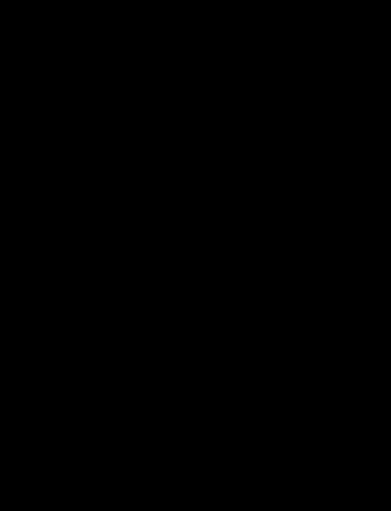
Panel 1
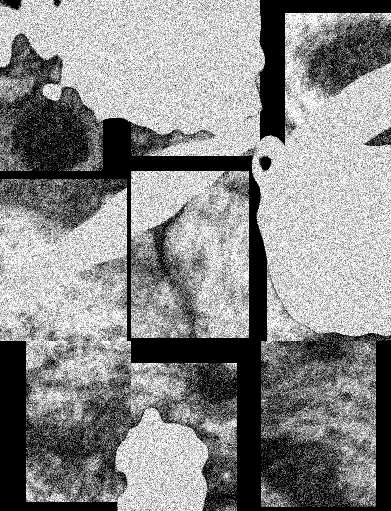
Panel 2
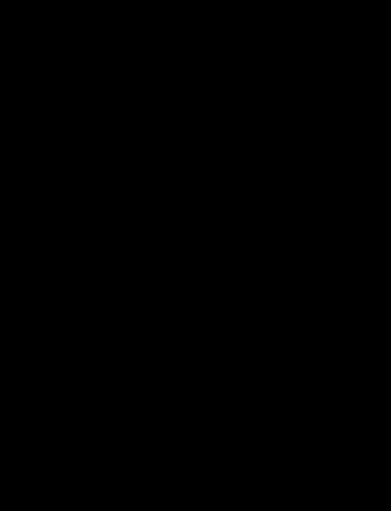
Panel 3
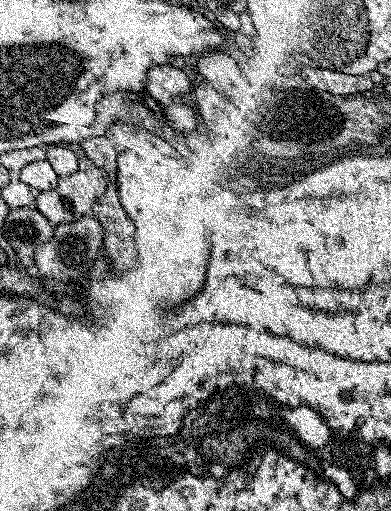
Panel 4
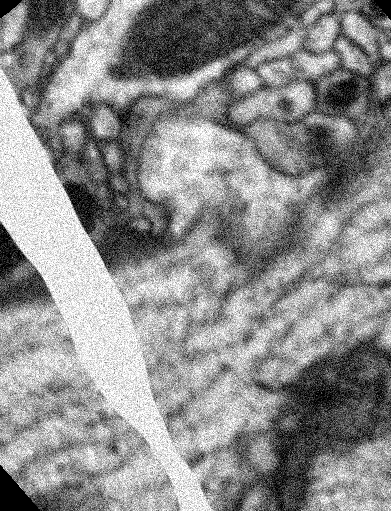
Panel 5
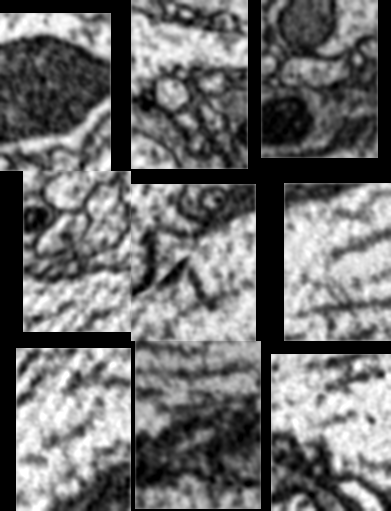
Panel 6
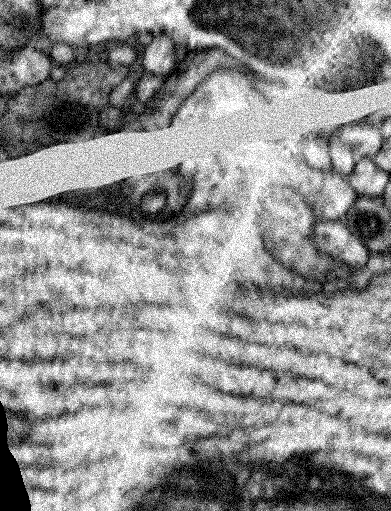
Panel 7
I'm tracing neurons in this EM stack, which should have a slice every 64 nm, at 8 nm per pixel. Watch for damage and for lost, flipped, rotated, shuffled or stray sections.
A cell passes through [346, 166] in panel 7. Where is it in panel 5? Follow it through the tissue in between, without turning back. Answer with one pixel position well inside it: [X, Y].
[276, 72]

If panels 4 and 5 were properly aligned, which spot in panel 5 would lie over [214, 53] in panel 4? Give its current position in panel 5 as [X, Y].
[64, 119]

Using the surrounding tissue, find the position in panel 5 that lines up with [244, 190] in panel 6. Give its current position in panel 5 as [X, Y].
[111, 235]

